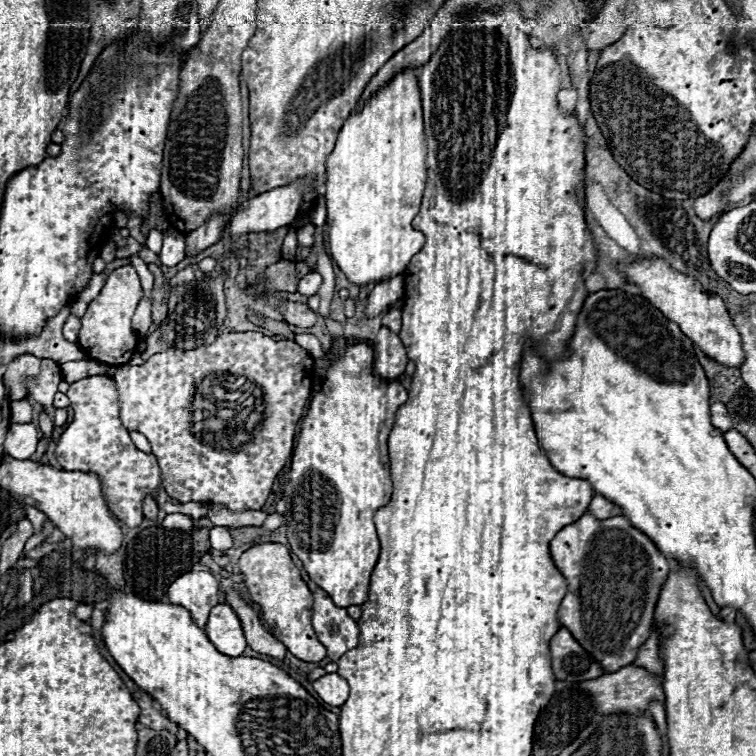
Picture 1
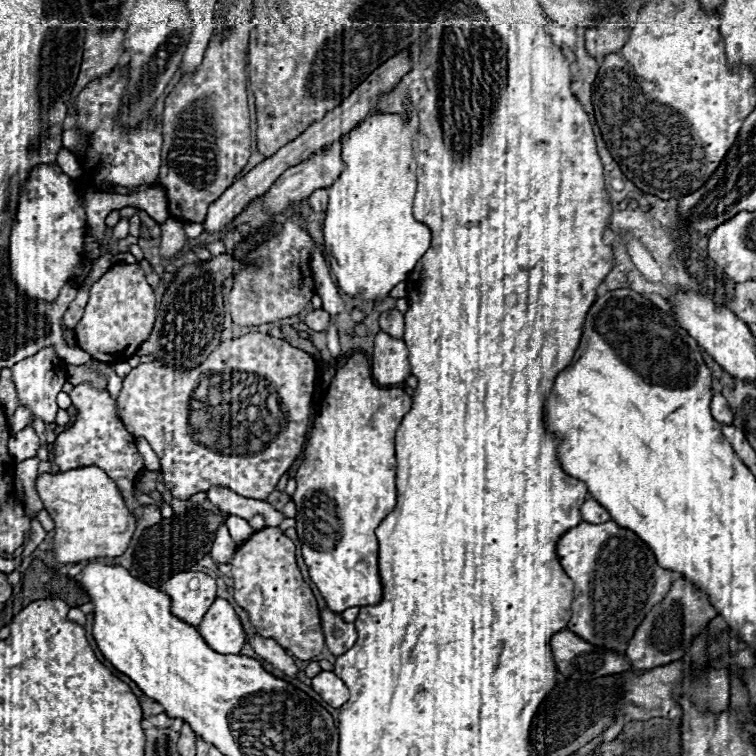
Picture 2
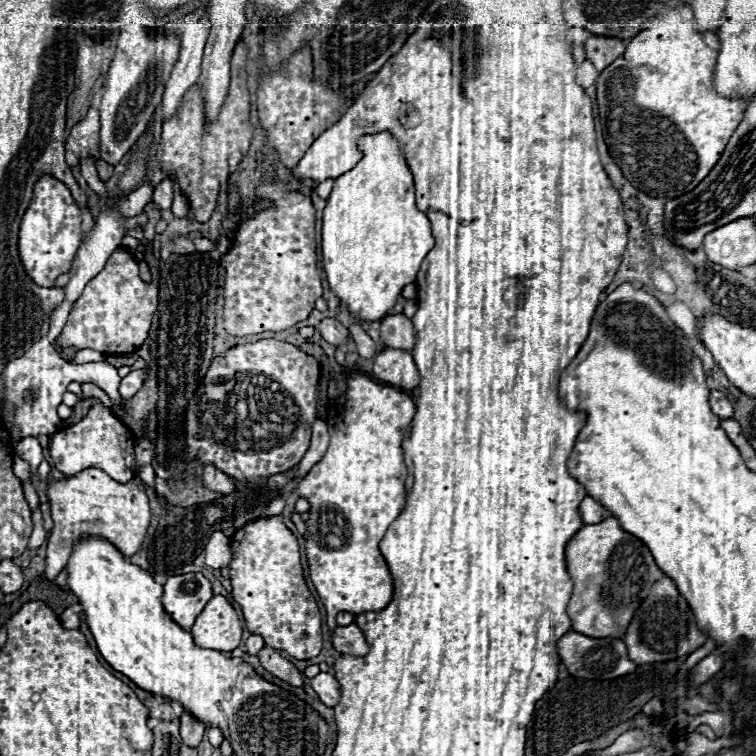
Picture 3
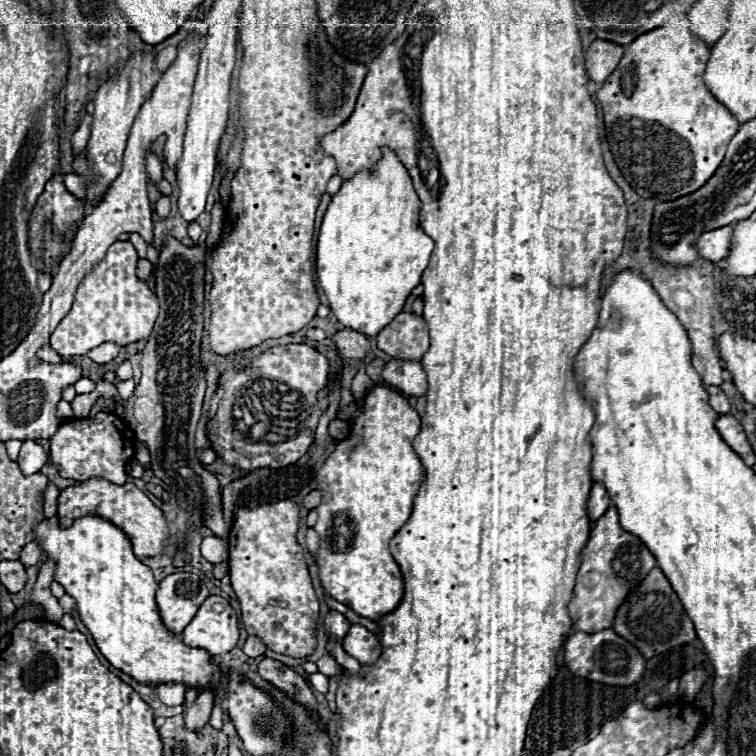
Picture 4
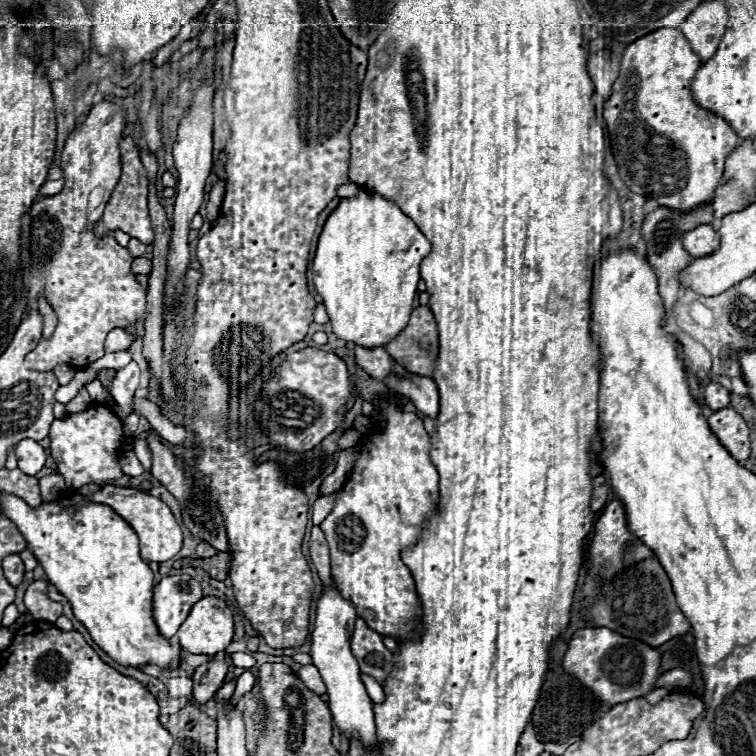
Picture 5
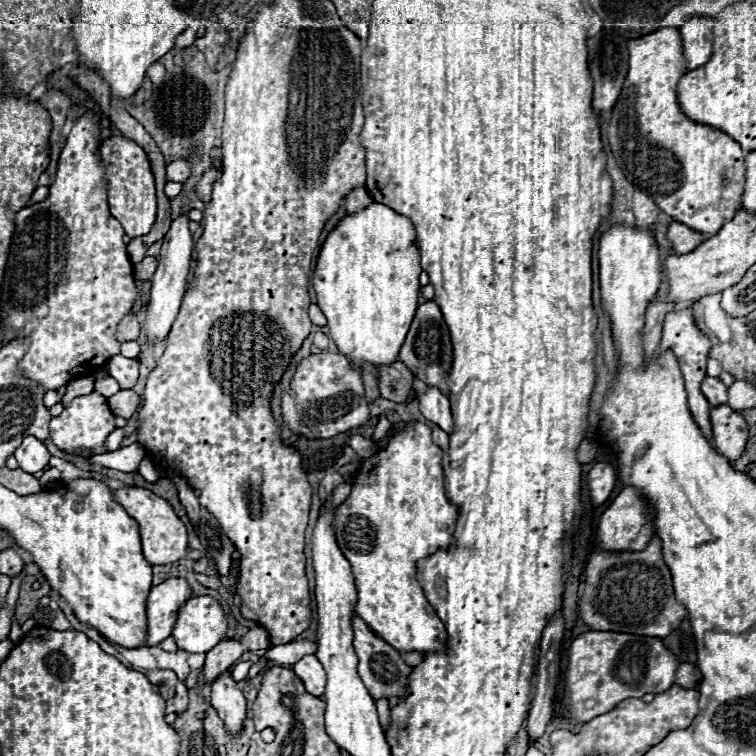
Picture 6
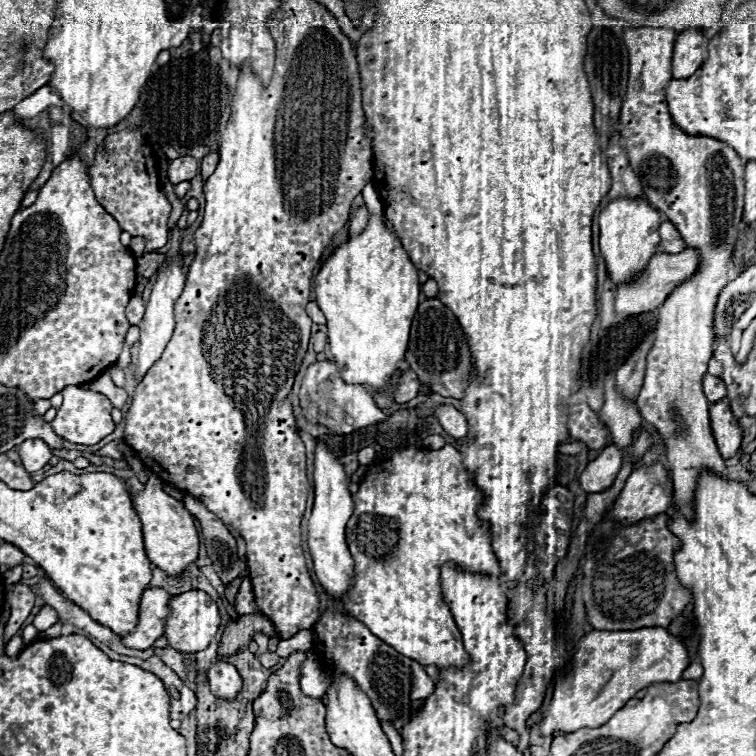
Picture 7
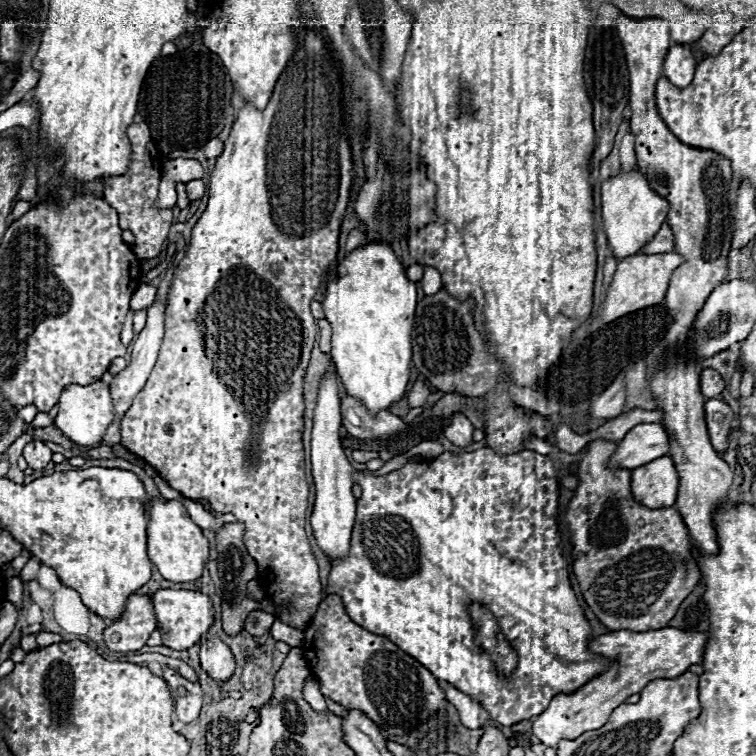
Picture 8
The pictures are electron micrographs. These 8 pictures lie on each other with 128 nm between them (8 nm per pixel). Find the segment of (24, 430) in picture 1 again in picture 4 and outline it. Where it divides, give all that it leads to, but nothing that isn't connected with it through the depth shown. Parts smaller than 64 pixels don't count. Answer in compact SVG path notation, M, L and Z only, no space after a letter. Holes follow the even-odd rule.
M24 440L16 462L18 462L22 474L30 476L30 474L40 472L40 468L46 464L46 460L48 460L48 454L44 452L44 448L40 444L36 444L34 440Z

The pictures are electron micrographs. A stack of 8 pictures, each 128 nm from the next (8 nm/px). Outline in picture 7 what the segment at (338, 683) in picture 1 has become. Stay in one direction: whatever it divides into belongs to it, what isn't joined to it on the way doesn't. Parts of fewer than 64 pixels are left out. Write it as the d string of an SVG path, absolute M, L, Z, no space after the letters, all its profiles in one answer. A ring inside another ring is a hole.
M308 652L308 658L302 664L300 686L302 686L304 696L314 698L314 700L322 700L322 696L326 694L326 690L330 686L330 676L322 668L322 662L318 660L318 656L314 652Z

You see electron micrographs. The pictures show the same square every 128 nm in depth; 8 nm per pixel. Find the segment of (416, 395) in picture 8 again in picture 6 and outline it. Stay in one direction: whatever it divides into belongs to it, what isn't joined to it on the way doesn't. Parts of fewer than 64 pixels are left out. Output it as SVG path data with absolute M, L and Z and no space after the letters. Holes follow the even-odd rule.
M398 360L378 368L378 388L382 398L388 398L392 402L406 402L412 392L412 384L414 374Z

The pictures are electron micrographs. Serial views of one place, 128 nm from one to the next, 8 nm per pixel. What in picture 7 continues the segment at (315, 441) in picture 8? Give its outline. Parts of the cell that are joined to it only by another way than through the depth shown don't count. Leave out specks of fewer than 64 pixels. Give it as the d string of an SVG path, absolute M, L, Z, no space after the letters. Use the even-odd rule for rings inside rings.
M324 442L316 444L316 452L314 452L316 498L314 498L312 516L308 520L308 548L312 554L314 570L316 570L320 584L336 600L340 600L344 596L344 592L348 592L348 588L352 588L352 574L354 574L354 560L346 546L346 534L344 534L348 518L352 516L352 510L354 510L354 502L352 502L352 494L350 494L348 486L352 482L360 482L366 474L368 474L368 470L356 470L356 472L348 474L346 468L342 466L340 458L332 452L332 448L328 448Z

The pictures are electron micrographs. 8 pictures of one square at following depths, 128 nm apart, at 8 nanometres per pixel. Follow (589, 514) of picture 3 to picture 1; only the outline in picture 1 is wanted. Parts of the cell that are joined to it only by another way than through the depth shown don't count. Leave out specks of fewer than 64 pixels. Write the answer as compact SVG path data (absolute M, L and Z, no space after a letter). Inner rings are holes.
M596 494L588 506L588 512L598 518L598 520L606 520L606 518L612 518L612 516L620 516L620 508L616 508L612 502L608 502L604 496Z

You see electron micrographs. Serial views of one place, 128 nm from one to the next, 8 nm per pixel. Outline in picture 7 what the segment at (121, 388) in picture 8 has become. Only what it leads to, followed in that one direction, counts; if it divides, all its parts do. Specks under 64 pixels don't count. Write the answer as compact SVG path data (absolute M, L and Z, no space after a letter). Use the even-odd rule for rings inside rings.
M174 256L170 260L170 264L166 266L164 272L158 274L158 280L152 288L148 306L146 306L146 314L140 322L140 340L138 340L138 362L136 362L136 370L134 376L138 380L142 380L142 376L150 370L150 366L160 358L160 354L164 352L172 332L174 332L174 302L180 298L180 292L184 290L184 268L180 262L182 256Z

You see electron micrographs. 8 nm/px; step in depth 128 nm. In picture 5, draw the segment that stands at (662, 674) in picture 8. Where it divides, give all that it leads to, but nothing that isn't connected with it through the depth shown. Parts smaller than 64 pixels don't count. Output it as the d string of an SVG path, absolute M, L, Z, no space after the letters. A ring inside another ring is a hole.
M584 628L574 632L562 666L572 674L586 690L592 692L594 700L614 706L632 698L646 696L654 690L660 678L660 652L640 640L632 640L612 632L610 628Z

